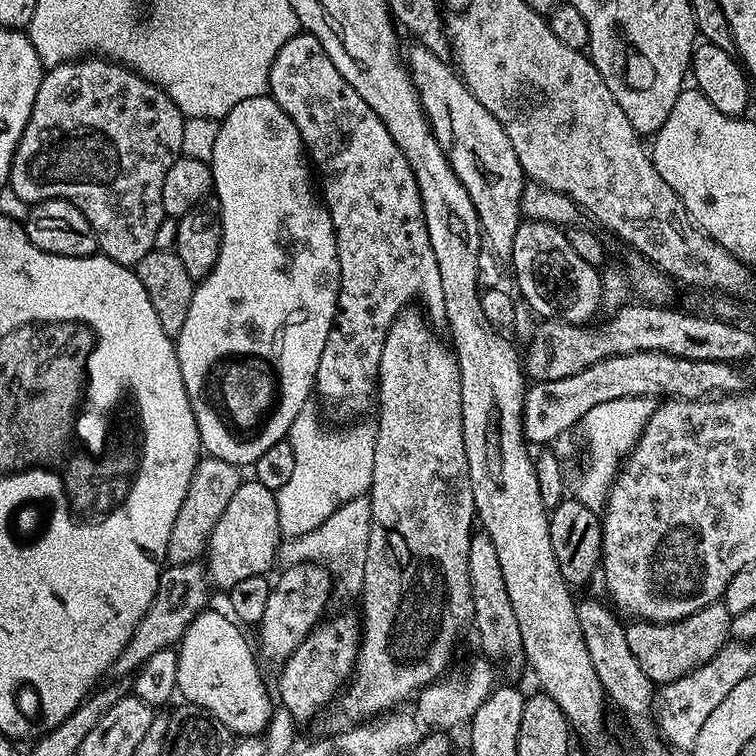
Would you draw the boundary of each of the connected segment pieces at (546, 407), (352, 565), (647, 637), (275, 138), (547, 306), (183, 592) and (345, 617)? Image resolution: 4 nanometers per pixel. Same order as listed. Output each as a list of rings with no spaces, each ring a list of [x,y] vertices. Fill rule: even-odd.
[[[635,352],[634,354],[618,354],[610,358],[602,358],[594,362],[594,366],[586,366],[586,370],[578,370],[578,374],[570,374],[557,380],[535,381],[524,393],[524,438],[532,446],[548,446],[559,438],[563,432],[579,425],[594,406],[602,406],[602,402],[614,402],[618,398],[671,398],[674,400],[702,400],[715,397],[717,394],[735,394],[745,391],[745,373],[734,364],[727,362],[702,362],[690,358],[678,358],[661,352]]]
[[[367,495],[346,502],[322,526],[301,536],[285,539],[278,553],[285,565],[321,564],[332,575],[334,588],[344,596],[359,597],[364,591],[364,567],[366,566],[366,546],[372,529],[372,502]]]
[[[717,602],[698,609],[694,614],[683,616],[680,620],[674,620],[671,624],[633,619],[625,627],[624,633],[626,643],[630,645],[630,654],[634,654],[646,678],[650,678],[653,685],[663,686],[710,662],[710,658],[714,658],[714,654],[718,654],[718,650],[729,643],[732,618],[723,602]]]
[[[271,95],[255,96],[254,98],[246,98],[242,102],[238,102],[238,106],[234,106],[234,110],[230,110],[230,114],[226,114],[224,119],[220,121],[220,129],[218,130],[218,139],[214,142],[214,154],[210,161],[212,169],[212,186],[214,189],[214,198],[220,204],[220,225],[222,226],[222,242],[220,243],[220,253],[218,254],[218,262],[214,262],[214,266],[210,270],[210,274],[206,274],[204,279],[199,281],[193,287],[192,297],[190,298],[190,311],[186,314],[186,322],[182,326],[182,330],[174,337],[176,345],[176,357],[178,358],[178,366],[182,370],[182,380],[186,386],[186,394],[190,406],[194,410],[194,422],[198,426],[198,434],[200,435],[200,443],[203,451],[208,456],[218,458],[222,462],[230,462],[237,466],[255,465],[258,458],[262,458],[262,454],[266,454],[266,450],[270,450],[270,446],[274,446],[274,442],[285,439],[288,432],[292,429],[294,418],[298,418],[298,414],[309,403],[308,395],[313,395],[316,387],[316,375],[318,374],[318,358],[322,358],[322,350],[326,347],[326,338],[332,329],[332,323],[336,317],[336,303],[338,302],[338,290],[340,289],[340,267],[338,266],[338,246],[336,245],[336,235],[334,234],[334,226],[332,219],[328,213],[328,209],[324,207],[323,199],[318,195],[317,185],[314,183],[314,172],[310,167],[310,161],[304,150],[304,143],[298,134],[298,126],[294,126],[294,122],[290,118],[290,114],[286,114],[286,110],[282,110],[282,106],[278,106],[278,102],[272,100]]]
[[[525,219],[520,223],[517,226],[517,233],[513,236],[510,272],[512,276],[516,275],[516,284],[520,287],[520,292],[524,295],[526,302],[524,304],[536,316],[540,315],[540,318],[563,320],[565,324],[584,324],[591,321],[588,319],[596,311],[601,311],[601,273],[594,266],[582,262],[582,258],[578,258],[578,254],[574,254],[574,249],[570,247],[567,235],[557,225],[530,219]]]
[[[199,563],[173,564],[165,567],[160,574],[156,597],[138,622],[130,642],[126,642],[122,654],[116,659],[114,672],[120,676],[126,675],[127,672],[135,673],[140,665],[150,658],[150,654],[179,645],[190,622],[194,622],[197,614],[209,607],[208,588],[210,589],[208,573]]]
[[[344,612],[341,616],[332,616],[313,628],[305,640],[299,644],[290,654],[290,658],[285,660],[282,665],[284,676],[292,680],[292,704],[290,711],[293,720],[303,722],[303,720],[312,720],[316,716],[316,711],[325,704],[331,705],[335,701],[338,693],[347,685],[350,679],[350,673],[356,666],[356,654],[360,646],[360,634],[362,631],[362,620],[359,615],[352,612]]]

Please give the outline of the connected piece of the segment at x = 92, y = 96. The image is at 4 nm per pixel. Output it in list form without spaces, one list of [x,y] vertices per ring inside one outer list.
[[[81,58],[68,60],[53,68],[48,68],[44,73],[42,82],[38,86],[38,98],[34,98],[34,110],[30,110],[30,118],[24,127],[22,138],[16,147],[12,159],[12,169],[8,175],[10,187],[18,198],[22,198],[31,206],[39,204],[42,200],[65,200],[74,205],[82,214],[86,214],[86,222],[96,235],[96,247],[105,256],[109,256],[115,264],[121,266],[134,266],[146,258],[157,247],[156,235],[160,227],[166,223],[164,207],[162,206],[162,182],[166,182],[166,174],[174,162],[182,156],[182,126],[185,116],[178,110],[178,106],[156,84],[151,84],[145,76],[128,68],[125,64],[118,64],[107,58]]]

